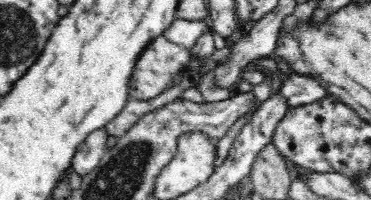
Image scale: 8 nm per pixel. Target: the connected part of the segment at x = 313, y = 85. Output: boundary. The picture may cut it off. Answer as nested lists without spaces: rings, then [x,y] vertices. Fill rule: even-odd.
[[[292,72],[285,81],[277,83],[275,90],[281,92],[291,106],[310,104],[330,94],[321,79],[299,72]]]

